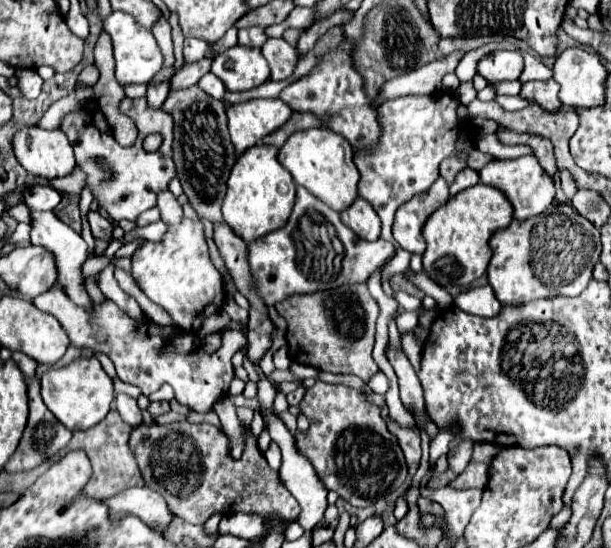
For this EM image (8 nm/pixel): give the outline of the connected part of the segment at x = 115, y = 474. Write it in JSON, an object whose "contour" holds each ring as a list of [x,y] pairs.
{"contour":[[[112,409],[104,421],[100,421],[100,425],[94,425],[94,429],[86,429],[86,431],[74,431],[72,441],[68,443],[66,451],[72,449],[84,449],[88,459],[92,461],[92,469],[94,475],[90,479],[90,483],[86,485],[84,493],[94,497],[94,499],[110,499],[116,493],[128,489],[128,487],[136,487],[136,485],[144,485],[142,481],[142,473],[138,469],[138,463],[128,447],[128,439],[130,439],[130,431],[132,427],[128,427],[122,417],[118,415],[116,409]]]}

